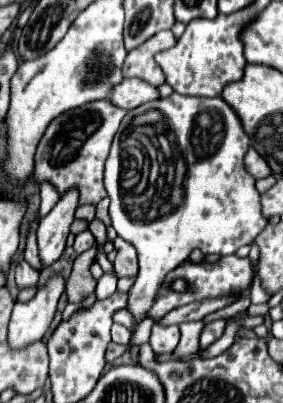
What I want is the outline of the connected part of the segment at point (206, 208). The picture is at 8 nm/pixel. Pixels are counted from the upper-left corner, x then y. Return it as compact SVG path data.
M173 92L167 98L157 98L129 110L121 120L105 164L105 190L111 198L109 216L113 228L123 240L131 242L139 254L139 274L129 290L127 306L135 320L131 332L147 318L147 310L153 306L165 276L183 264L191 250L199 248L203 254L217 256L235 254L241 246L251 244L265 228L267 220L261 216L255 178L249 176L243 166L247 148L249 136L233 108L225 104L221 96L201 98Z

